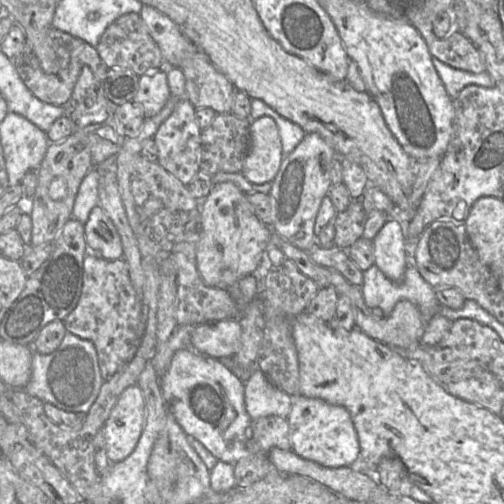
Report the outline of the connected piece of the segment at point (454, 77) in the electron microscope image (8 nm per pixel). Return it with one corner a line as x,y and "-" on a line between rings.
432,57
432,64
452,100
468,85
487,88
496,86
496,82
487,72
473,74
446,65
435,57

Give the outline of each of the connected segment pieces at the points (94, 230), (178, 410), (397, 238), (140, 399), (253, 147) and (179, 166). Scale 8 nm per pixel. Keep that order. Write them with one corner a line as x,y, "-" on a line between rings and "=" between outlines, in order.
96,205
91,210
84,230
87,254
93,253
106,260
123,257
121,238
101,205
=
180,349
173,355
170,366
159,383
168,411
174,415
185,433
199,440
218,461
235,464
242,458
260,452
251,440
253,420
245,407
245,384
222,362
192,349
=
389,218
372,242
375,265
393,282
401,282
409,264
401,219
=
138,384
127,387
104,425
110,463
127,458
136,448
145,426
145,400
=
262,116
251,122
250,151
244,160
242,174
253,184
271,183
284,158
276,122
=
186,98
179,101
172,114
152,138
158,149
158,163
184,185
189,185
200,170
201,132
196,120
196,108

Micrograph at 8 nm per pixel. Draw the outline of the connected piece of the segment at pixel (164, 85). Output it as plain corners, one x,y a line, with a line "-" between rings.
167,67
165,69
149,72
139,79
139,90
133,99
145,118
157,115
165,106
171,92
167,80

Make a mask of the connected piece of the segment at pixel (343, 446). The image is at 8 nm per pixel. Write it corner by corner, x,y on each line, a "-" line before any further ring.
298,395
294,398
287,420
291,449
300,457
327,468
350,467
359,457
357,433
345,407

